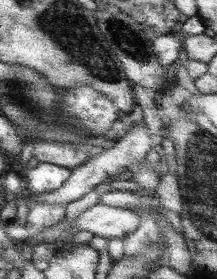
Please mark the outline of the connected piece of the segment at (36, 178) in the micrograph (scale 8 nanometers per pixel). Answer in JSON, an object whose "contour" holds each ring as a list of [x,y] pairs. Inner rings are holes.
{"contour":[[[38,162],[34,169],[24,173],[23,179],[30,194],[43,194],[62,187],[70,175],[71,171],[66,167]]]}

